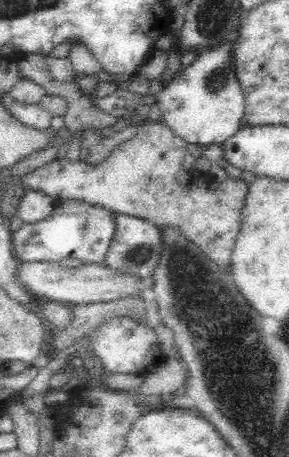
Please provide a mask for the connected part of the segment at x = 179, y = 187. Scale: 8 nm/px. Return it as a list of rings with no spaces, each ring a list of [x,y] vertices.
[[[150,121],[138,128],[136,136],[127,138],[116,146],[110,156],[99,164],[91,164],[83,158],[71,161],[68,158],[54,159],[52,162],[34,169],[29,174],[19,178],[26,183],[27,190],[42,190],[52,196],[57,202],[62,200],[86,200],[91,204],[100,204],[120,215],[136,216],[156,226],[168,227],[182,235],[192,244],[195,244],[204,255],[212,260],[218,268],[229,271],[232,265],[232,256],[236,240],[241,232],[241,217],[249,192],[249,185],[242,178],[225,178],[214,182],[204,176],[206,182],[196,184],[194,168],[184,170],[182,161],[187,154],[188,143],[160,121]]]

